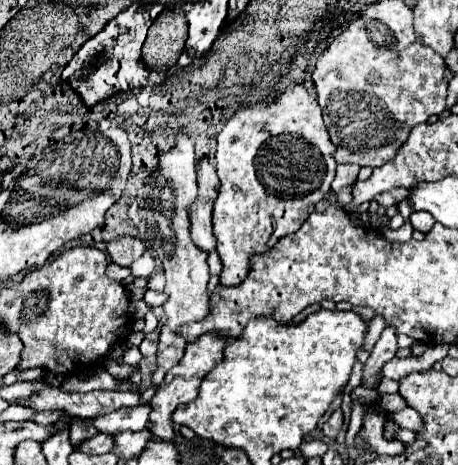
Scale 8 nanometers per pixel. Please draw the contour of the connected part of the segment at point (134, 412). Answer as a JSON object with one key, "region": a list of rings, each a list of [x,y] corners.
{"region":[[[149,405],[125,407],[113,414],[95,418],[93,424],[99,432],[105,432],[105,434],[115,434],[115,432],[123,432],[123,430],[139,432],[139,430],[147,429],[150,412]]]}

